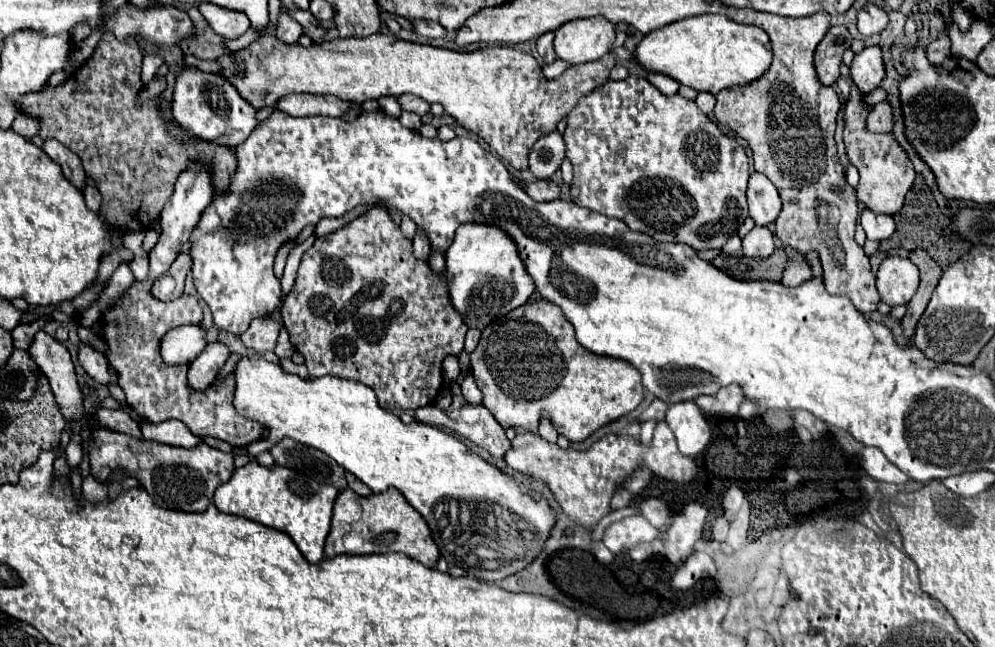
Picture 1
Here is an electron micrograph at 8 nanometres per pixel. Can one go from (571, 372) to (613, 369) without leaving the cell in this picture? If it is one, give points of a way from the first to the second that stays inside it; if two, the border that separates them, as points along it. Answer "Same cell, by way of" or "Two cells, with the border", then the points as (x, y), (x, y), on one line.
Same cell, by way of (588, 363)

